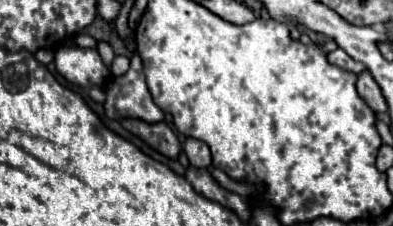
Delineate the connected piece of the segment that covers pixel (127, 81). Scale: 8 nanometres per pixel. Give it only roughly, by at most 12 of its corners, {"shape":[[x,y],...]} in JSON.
{"shape":[[137,53],[125,75],[111,77],[105,113],[117,121],[163,121]]}

